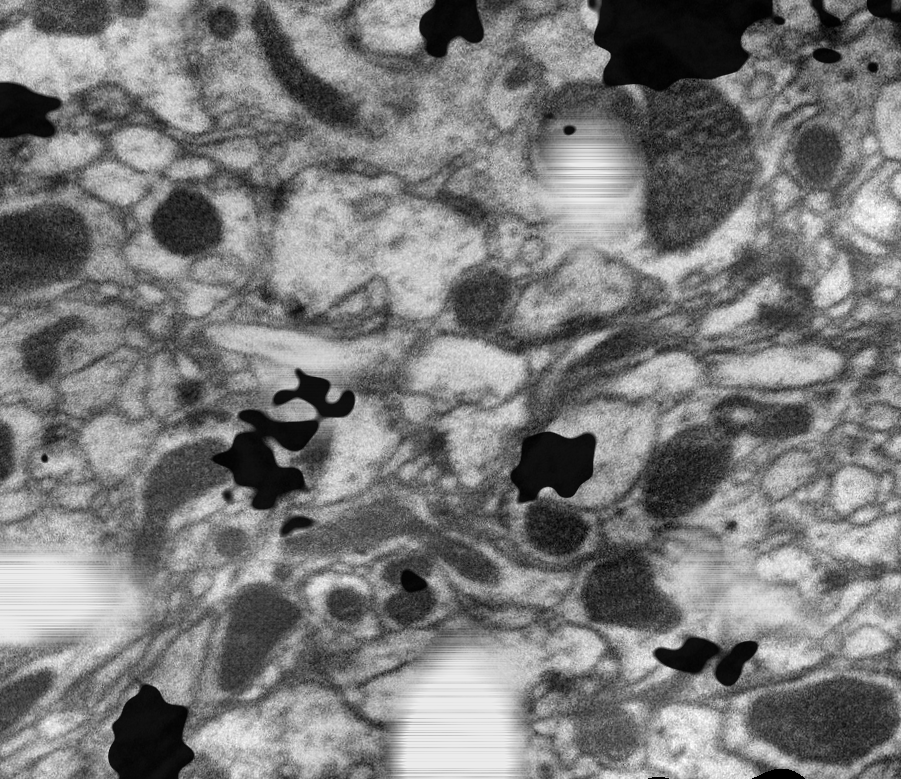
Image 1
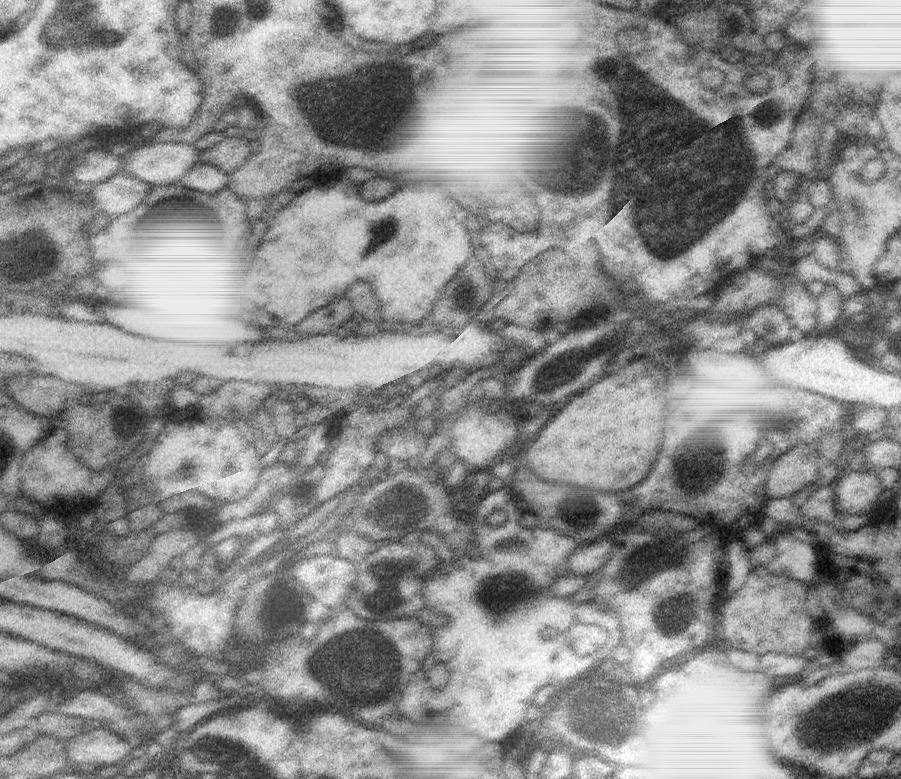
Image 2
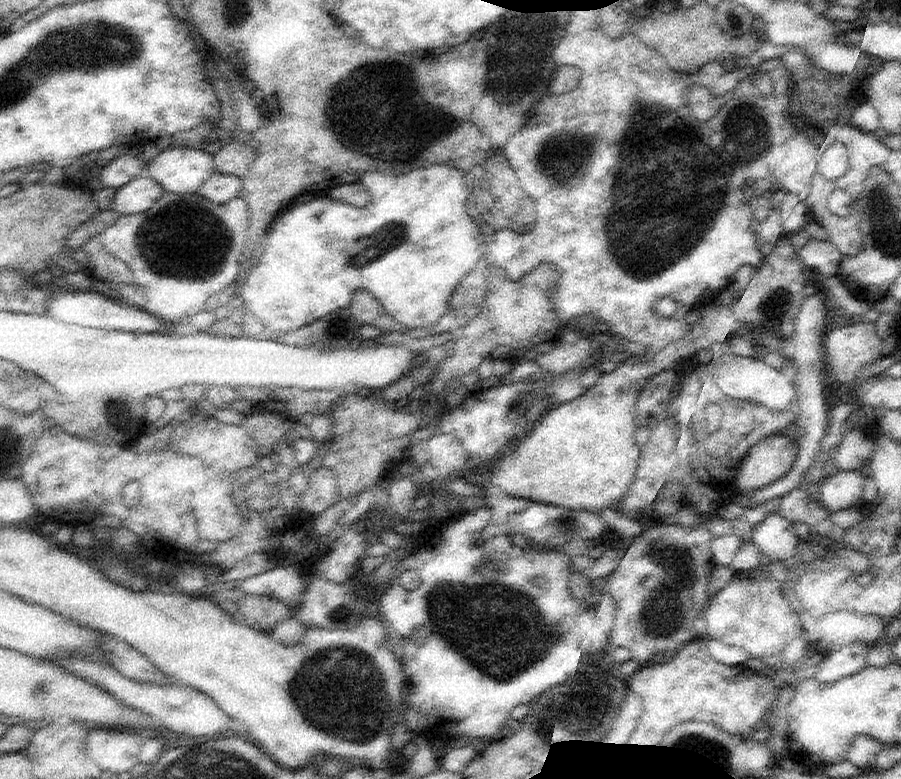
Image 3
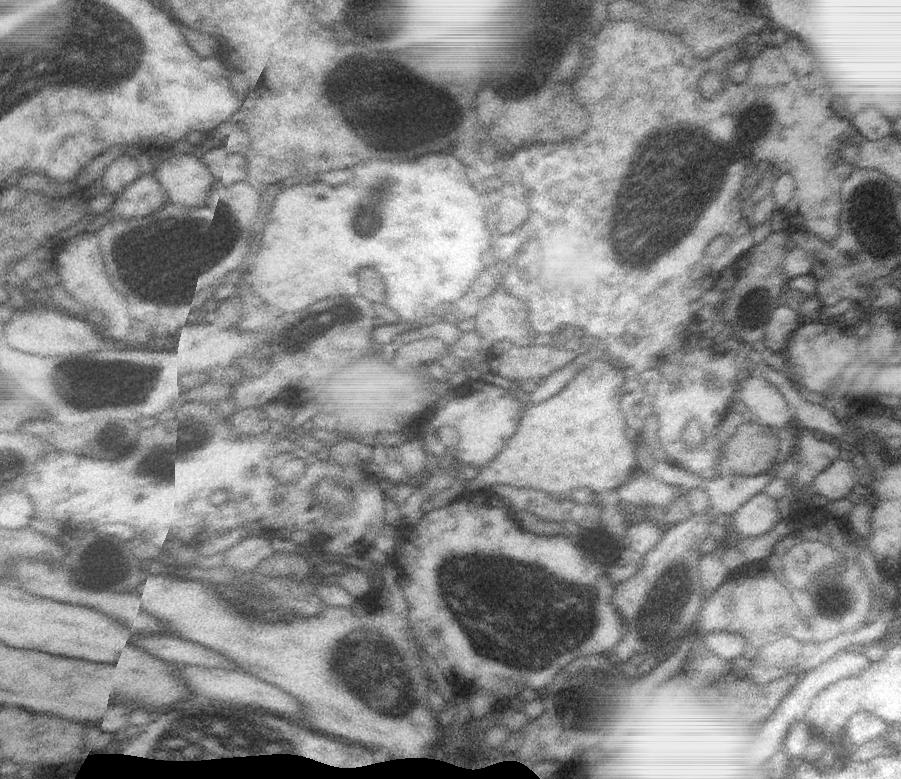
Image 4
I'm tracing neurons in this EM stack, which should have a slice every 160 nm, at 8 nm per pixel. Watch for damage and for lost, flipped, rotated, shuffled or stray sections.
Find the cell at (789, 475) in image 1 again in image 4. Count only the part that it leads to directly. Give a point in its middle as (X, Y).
(752, 451)

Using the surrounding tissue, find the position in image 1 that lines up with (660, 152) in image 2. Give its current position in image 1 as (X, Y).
(680, 140)

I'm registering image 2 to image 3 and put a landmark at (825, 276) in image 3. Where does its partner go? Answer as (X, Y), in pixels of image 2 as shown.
(832, 279)

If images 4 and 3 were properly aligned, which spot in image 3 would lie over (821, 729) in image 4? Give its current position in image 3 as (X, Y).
(807, 741)

